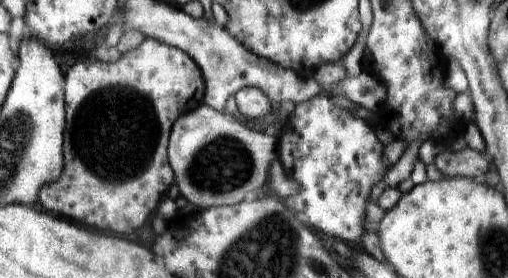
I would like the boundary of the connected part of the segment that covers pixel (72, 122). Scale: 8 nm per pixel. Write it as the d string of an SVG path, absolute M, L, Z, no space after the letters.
M145 38L143 42L133 50L124 53L116 62L102 62L92 57L74 63L64 76L64 102L66 122L64 125L64 172L56 182L48 184L39 193L39 207L45 207L49 213L69 217L73 221L79 221L83 225L95 225L99 231L111 231L117 235L129 235L135 229L139 229L149 219L149 215L155 213L158 203L167 195L167 191L174 183L174 173L168 162L167 148L170 129L173 122L185 112L194 110L198 105L204 103L205 82L198 65L184 51L175 46L161 43L158 39Z

